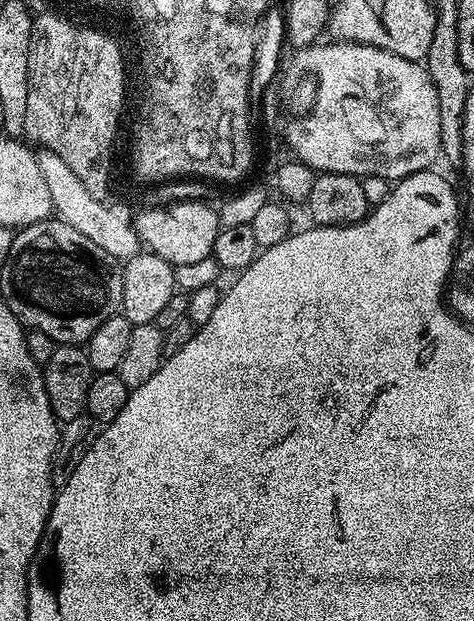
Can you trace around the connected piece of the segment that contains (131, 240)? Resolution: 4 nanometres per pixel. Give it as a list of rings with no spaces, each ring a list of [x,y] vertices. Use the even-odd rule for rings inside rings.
[[[38,150],[36,157],[39,169],[43,173],[43,181],[47,181],[47,190],[51,192],[56,218],[71,225],[71,229],[83,233],[83,237],[91,237],[91,241],[95,241],[99,249],[111,253],[111,257],[118,261],[130,259],[132,255],[142,250],[141,238],[137,236],[137,231],[127,215],[125,219],[123,208],[107,205],[101,201],[95,203],[95,199],[87,194],[87,185],[83,185],[83,181],[79,181],[79,177],[71,173],[71,165],[67,165],[67,161],[63,161],[63,157],[59,157],[54,151]]]

